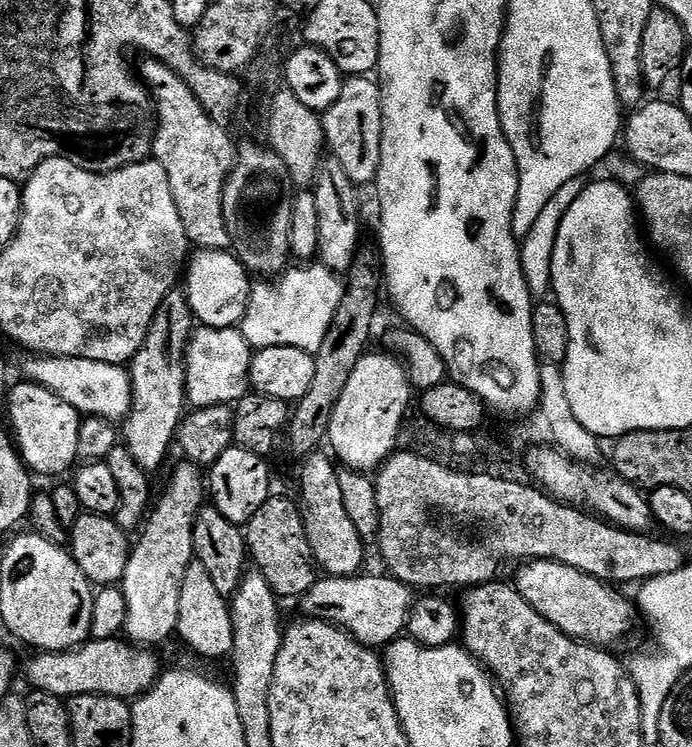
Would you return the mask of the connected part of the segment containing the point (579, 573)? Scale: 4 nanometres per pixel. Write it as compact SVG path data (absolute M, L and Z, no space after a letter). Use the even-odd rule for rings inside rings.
M529 560L521 563L516 572L514 587L562 634L571 640L579 640L581 644L591 644L601 650L611 649L632 628L638 612L623 596L623 591L613 585L594 578L582 570L574 570L574 566L566 566L553 560Z

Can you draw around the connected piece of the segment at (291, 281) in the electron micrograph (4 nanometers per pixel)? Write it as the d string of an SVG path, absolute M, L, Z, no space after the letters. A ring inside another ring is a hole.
M319 263L296 266L285 271L272 288L255 287L238 327L249 345L256 350L290 346L315 354L334 320L345 285L341 277Z

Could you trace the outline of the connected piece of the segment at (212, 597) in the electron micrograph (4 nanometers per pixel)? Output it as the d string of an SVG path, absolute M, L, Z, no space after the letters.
M194 562L186 570L182 578L182 590L178 598L178 636L184 639L188 648L193 648L200 656L208 660L220 660L231 657L234 646L232 633L232 609L229 597L218 594L218 586L214 586L214 578L206 571L206 566Z

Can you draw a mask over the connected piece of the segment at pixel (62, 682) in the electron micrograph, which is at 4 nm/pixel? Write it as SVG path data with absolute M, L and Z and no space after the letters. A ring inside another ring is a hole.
M115 638L111 640L89 639L87 644L72 649L70 652L36 652L28 660L28 665L23 665L22 676L32 683L33 689L54 694L61 698L71 698L73 696L85 696L94 694L95 696L113 696L119 700L135 701L144 695L156 684L162 675L160 660L155 656L155 651L145 650L140 646L133 646L123 639Z

